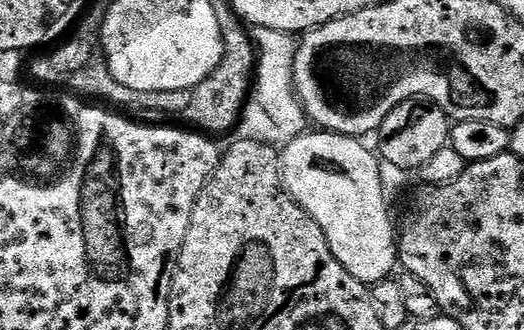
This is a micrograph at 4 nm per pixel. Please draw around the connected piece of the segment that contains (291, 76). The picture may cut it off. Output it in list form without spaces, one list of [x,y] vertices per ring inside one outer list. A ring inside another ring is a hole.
[[[255,28],[253,39],[257,45],[257,75],[253,81],[253,92],[259,95],[259,104],[275,128],[284,132],[284,137],[302,136],[308,131],[309,119],[303,103],[295,94],[295,50],[297,40],[292,33],[268,28]]]

